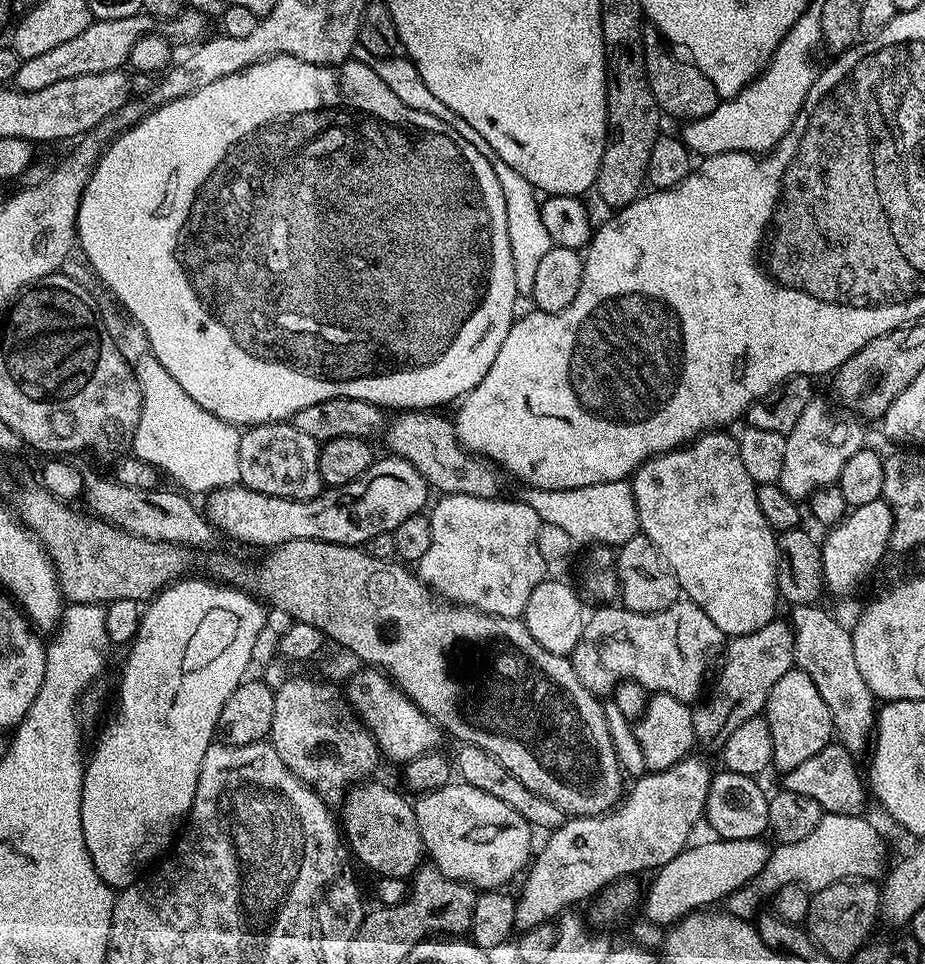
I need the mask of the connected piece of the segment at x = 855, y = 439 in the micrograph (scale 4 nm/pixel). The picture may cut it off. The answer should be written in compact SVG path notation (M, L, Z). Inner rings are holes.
M814 398L810 406L806 406L802 418L798 418L794 430L786 436L786 454L782 458L782 474L778 483L794 501L807 501L816 488L836 484L842 474L842 466L846 466L858 450L866 447L865 425L855 415L833 408L826 401Z

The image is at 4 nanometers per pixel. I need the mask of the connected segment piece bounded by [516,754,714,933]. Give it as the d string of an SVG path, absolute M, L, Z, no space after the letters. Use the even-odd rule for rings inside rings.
M689 754L666 770L646 771L643 776L635 777L620 803L608 812L603 812L601 816L574 816L565 819L561 828L551 829L549 836L552 837L545 842L541 852L539 849L535 853L523 877L524 889L518 892L516 901L517 929L523 933L539 924L549 923L553 918L580 906L576 904L582 903L583 900L591 901L617 880L635 877L635 872L651 873L653 870L659 870L679 852L689 847L693 839L692 831L704 816L706 798L714 775L714 768L696 755Z

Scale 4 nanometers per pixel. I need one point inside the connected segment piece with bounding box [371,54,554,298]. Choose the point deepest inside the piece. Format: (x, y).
(529, 241)

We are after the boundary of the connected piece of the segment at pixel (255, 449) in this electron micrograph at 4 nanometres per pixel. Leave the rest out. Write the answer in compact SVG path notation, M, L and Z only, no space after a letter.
M290 422L254 424L240 433L238 446L240 484L258 494L291 500L309 500L325 487L320 476L320 444L310 434L302 434Z

